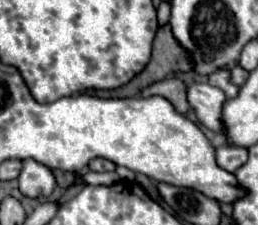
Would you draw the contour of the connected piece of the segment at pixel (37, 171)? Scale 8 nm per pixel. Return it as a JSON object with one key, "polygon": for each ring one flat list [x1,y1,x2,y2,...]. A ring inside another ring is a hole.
{"polygon":[[25,159,19,173,19,191,31,199,47,199,55,189,55,175,43,163,35,159]]}

